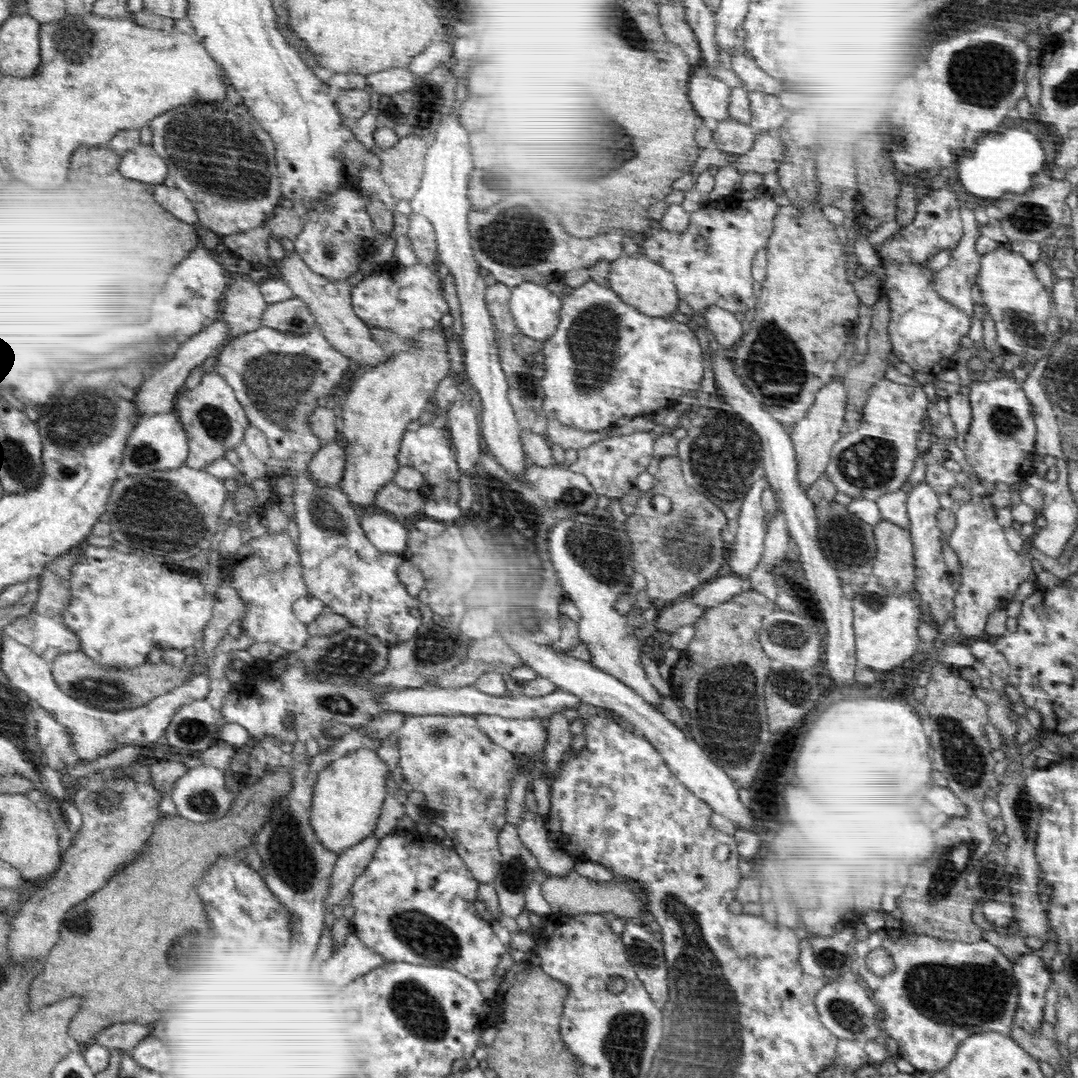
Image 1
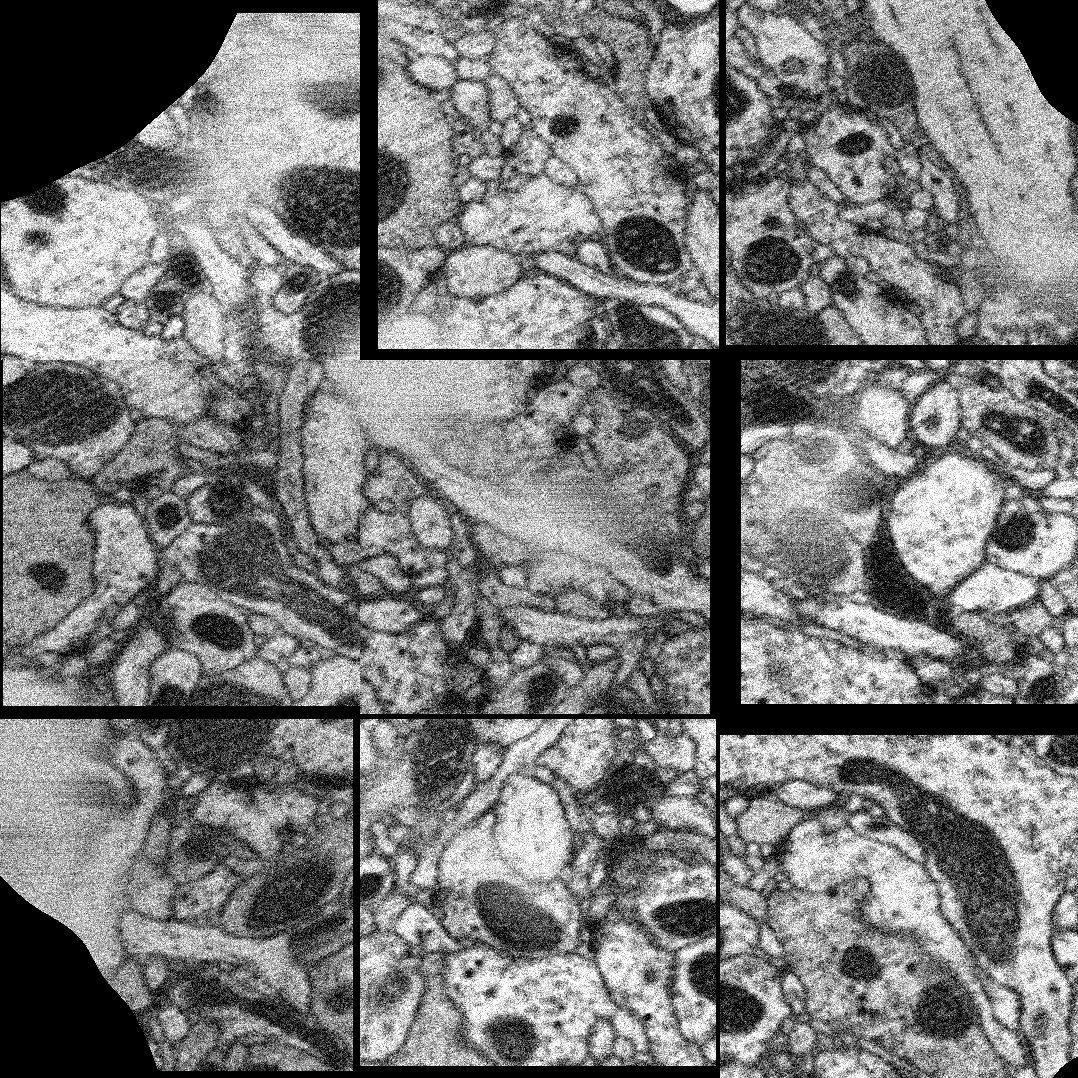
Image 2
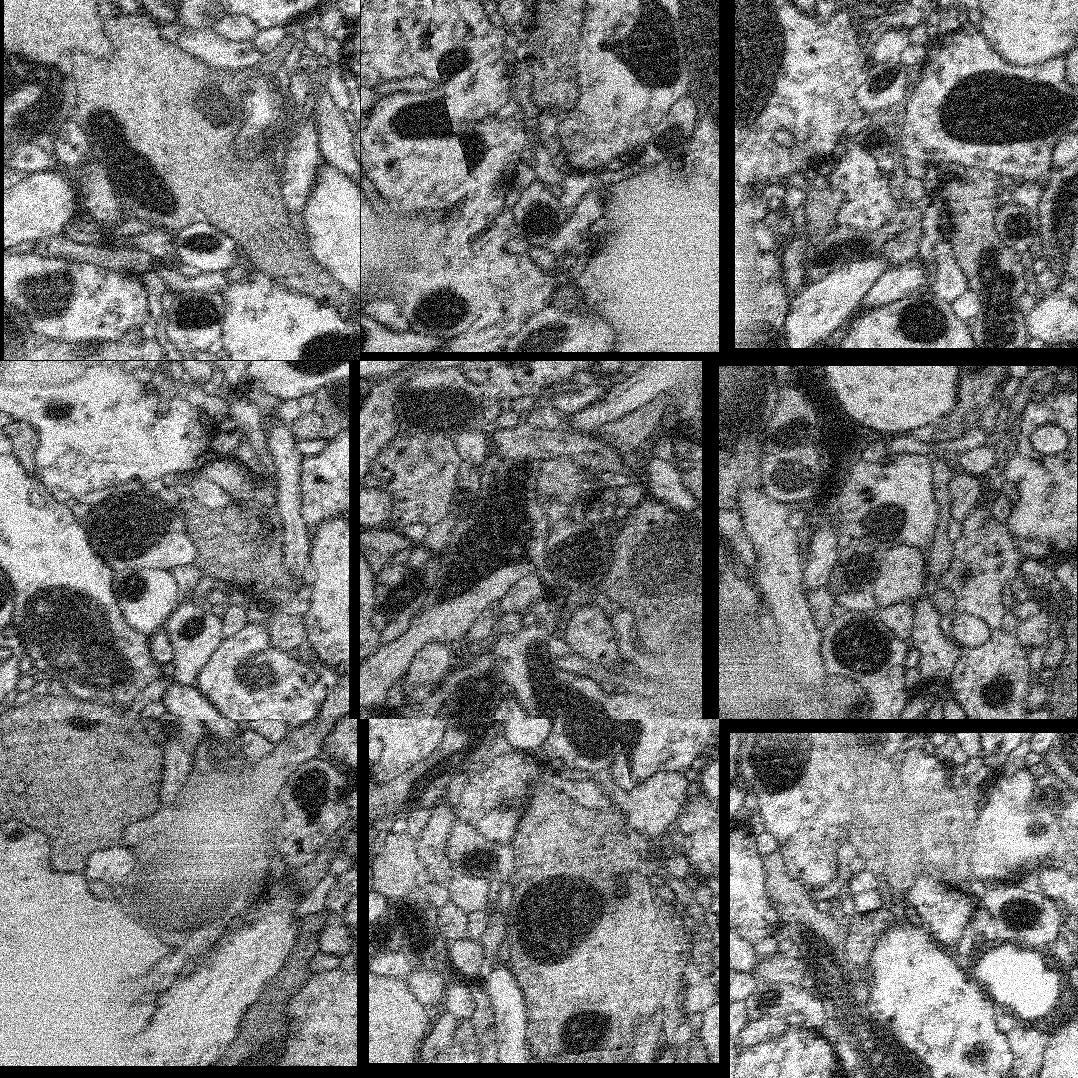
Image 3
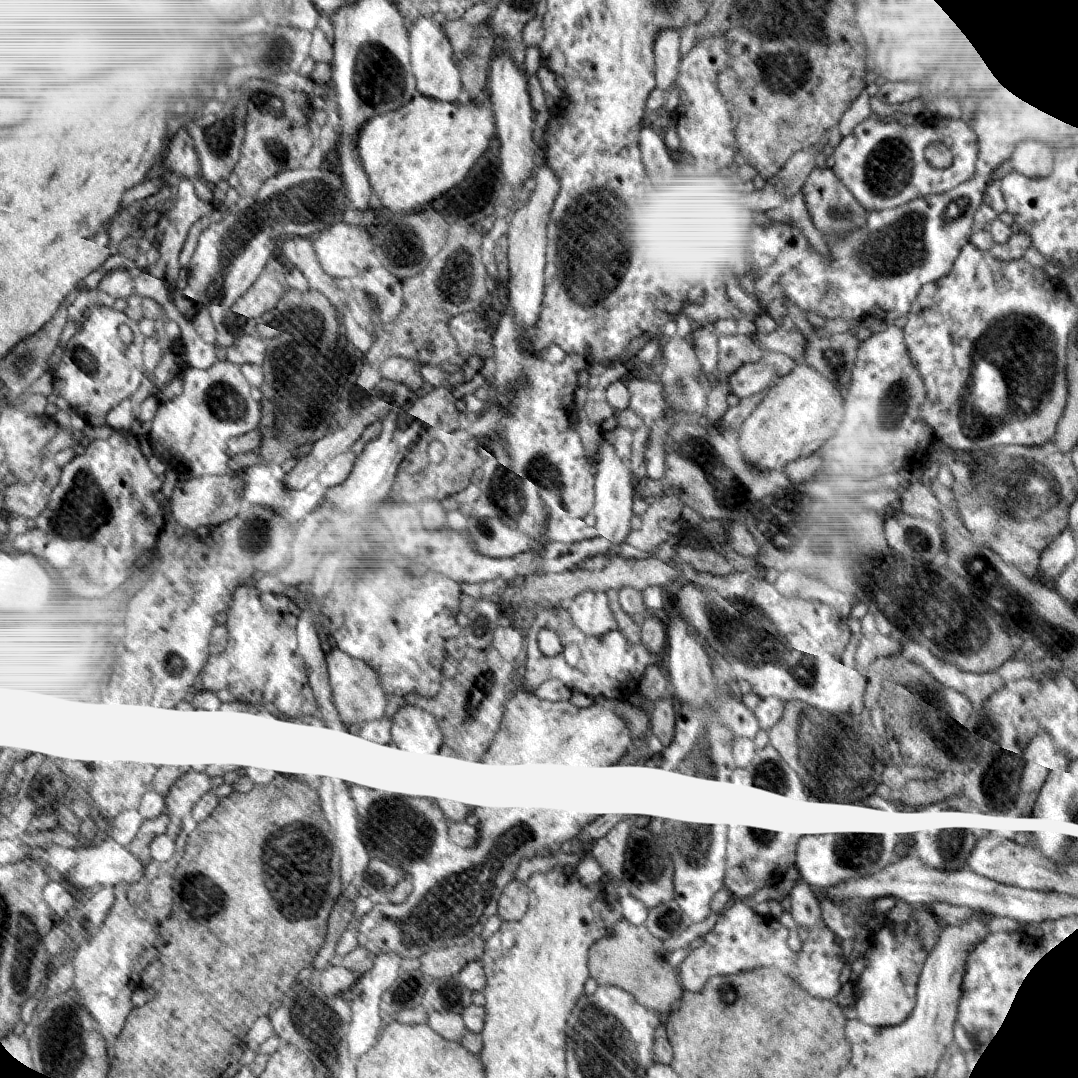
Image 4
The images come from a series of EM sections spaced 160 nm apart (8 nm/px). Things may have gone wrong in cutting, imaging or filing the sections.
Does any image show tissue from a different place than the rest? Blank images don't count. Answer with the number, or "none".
none

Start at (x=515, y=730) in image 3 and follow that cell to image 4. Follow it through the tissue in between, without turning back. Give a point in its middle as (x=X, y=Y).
(x=417, y=735)

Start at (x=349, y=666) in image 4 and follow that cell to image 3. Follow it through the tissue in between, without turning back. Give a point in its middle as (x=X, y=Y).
(x=648, y=807)

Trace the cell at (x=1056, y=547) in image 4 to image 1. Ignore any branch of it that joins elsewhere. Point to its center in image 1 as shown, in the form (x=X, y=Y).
(x=94, y=732)

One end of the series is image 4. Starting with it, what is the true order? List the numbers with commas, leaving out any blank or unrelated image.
4, 2, 1, 3

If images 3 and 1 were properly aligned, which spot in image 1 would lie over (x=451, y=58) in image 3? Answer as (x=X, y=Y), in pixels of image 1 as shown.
(x=425, y=1027)

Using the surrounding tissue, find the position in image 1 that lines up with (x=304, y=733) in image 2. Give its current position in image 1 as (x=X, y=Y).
(x=236, y=565)

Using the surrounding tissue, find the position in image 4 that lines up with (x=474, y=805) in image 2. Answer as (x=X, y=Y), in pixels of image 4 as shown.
(x=812, y=465)

